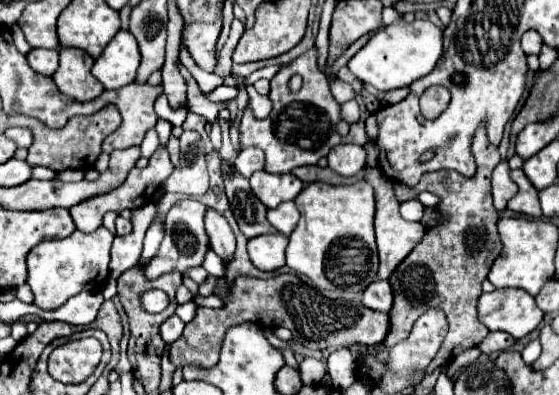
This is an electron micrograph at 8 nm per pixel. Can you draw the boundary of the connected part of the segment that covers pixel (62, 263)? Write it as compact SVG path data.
M101 226L91 234L75 230L63 240L45 240L39 246L31 248L27 254L27 284L33 290L33 304L41 310L57 310L71 296L89 290L103 290L109 276L109 250L113 234Z

